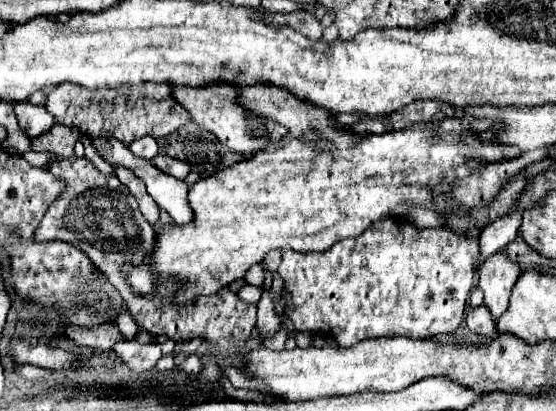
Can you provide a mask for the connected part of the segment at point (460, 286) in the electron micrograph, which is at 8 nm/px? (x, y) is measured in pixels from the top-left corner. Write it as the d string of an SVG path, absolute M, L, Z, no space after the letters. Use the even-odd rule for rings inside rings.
M382 217L382 221L376 221L360 237L350 237L346 241L338 241L330 249L326 249L324 253L298 253L298 251L292 251L292 249L282 249L282 263L278 267L278 275L284 281L284 291L290 295L290 299L284 305L284 311L292 319L296 331L326 333L326 335L332 335L338 341L338 345L350 347L350 345L354 345L354 343L358 343L366 337L404 335L404 337L410 337L410 339L430 339L430 337L438 337L438 335L452 335L458 329L458 325L462 323L462 317L464 317L468 293L472 289L472 281L474 281L474 273L476 273L474 261L478 259L478 239L460 237L460 235L452 233L450 229L418 229L408 221L404 221L404 231L402 231L402 227L396 221L402 221L402 219Z

